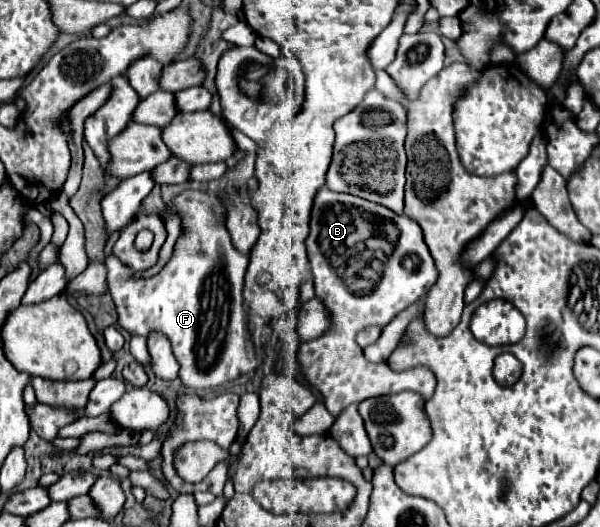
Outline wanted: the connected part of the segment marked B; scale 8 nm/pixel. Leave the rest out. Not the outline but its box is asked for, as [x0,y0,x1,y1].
[298,187,438,415]

